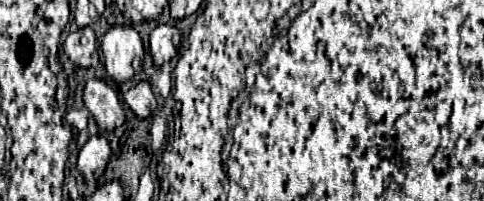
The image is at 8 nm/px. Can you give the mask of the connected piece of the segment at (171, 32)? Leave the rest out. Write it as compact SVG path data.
M158 25L150 33L150 53L154 65L164 65L168 63L180 45L180 31L174 25Z

